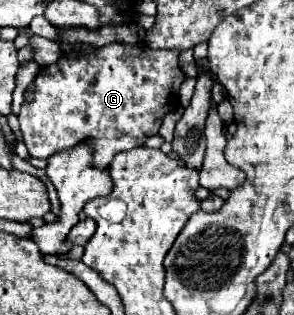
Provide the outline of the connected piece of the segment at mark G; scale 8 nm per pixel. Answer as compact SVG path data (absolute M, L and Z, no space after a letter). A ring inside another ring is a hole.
M112 43L102 49L96 49L94 55L74 55L64 53L58 65L42 67L36 77L34 99L22 103L20 127L24 133L24 143L32 157L48 159L60 151L72 149L76 145L92 145L92 165L96 169L108 169L112 157L120 151L128 151L146 143L148 137L156 135L162 123L162 117L178 107L178 89L186 75L178 65L178 49L152 51L146 43L124 45Z

